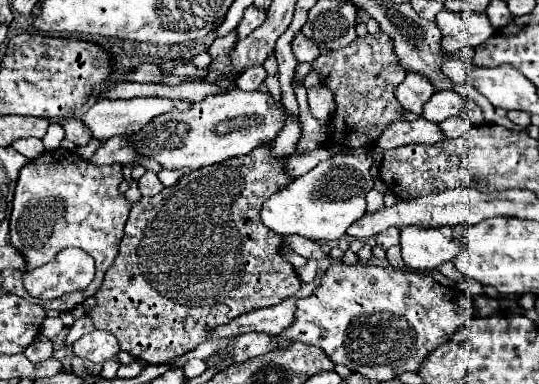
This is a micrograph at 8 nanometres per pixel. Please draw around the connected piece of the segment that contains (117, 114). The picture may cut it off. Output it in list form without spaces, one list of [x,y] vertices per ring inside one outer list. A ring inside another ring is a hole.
[[[145,96],[145,98],[129,98],[129,100],[97,100],[85,114],[83,120],[85,124],[91,128],[93,138],[99,140],[109,140],[109,136],[117,136],[117,134],[133,134],[139,132],[143,126],[147,126],[155,116],[171,112],[171,110],[189,110],[193,102],[189,100],[177,100],[177,98],[159,98],[159,96]]]

